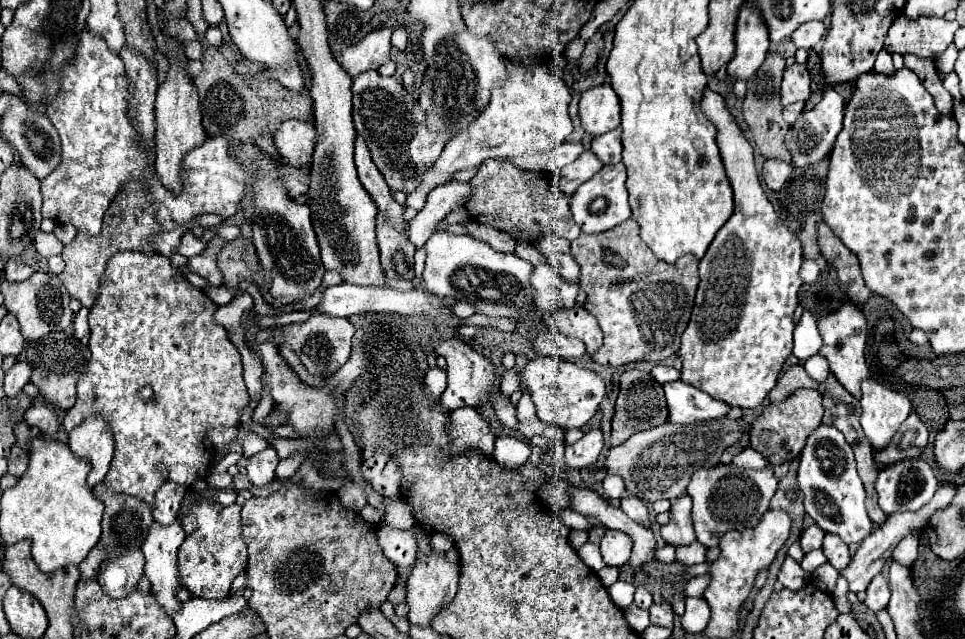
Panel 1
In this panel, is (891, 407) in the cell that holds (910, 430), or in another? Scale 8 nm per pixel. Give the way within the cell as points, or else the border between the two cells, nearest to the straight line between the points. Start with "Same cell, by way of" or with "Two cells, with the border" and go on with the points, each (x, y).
Two cells, with the border (874, 450), (881, 450), (889, 444), (889, 441), (896, 435), (899, 427), (912, 413), (912, 410)

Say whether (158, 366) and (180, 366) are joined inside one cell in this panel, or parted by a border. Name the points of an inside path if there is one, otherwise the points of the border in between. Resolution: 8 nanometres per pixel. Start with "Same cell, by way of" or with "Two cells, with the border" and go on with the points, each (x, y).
Same cell, by way of (164, 380), (178, 371)

